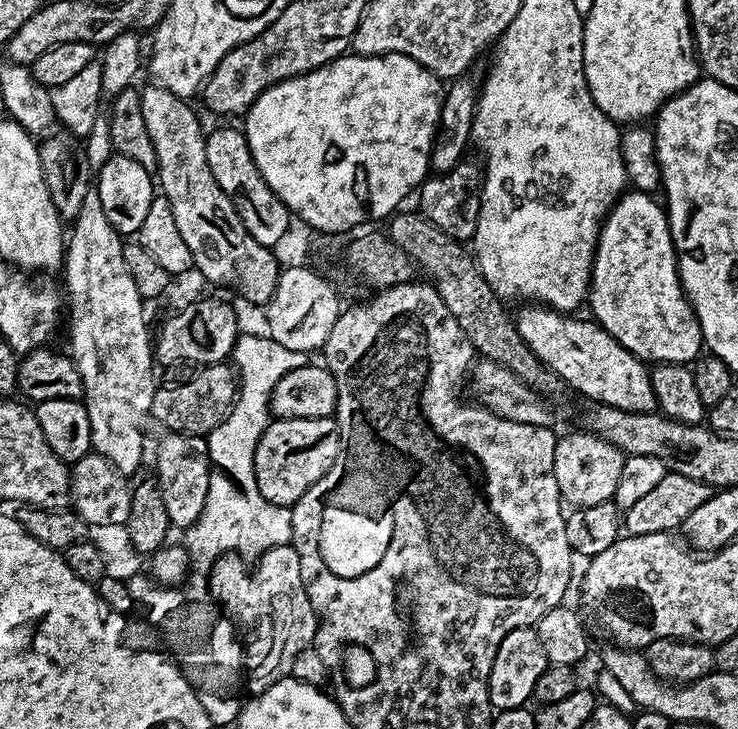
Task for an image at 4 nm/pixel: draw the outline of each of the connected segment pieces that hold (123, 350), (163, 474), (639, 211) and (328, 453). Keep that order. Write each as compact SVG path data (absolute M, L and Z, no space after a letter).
M94 190L88 192L82 202L82 210L71 225L62 265L64 280L68 283L68 296L72 299L70 355L78 366L78 374L82 374L82 403L90 418L92 451L109 460L122 475L132 478L137 475L135 472L144 460L144 420L146 424L158 380L152 377L154 340L150 332L148 336L148 324L144 321L146 304L140 299L138 289L134 287L130 270L126 270L124 245L125 241L120 233L114 230L114 226L110 226L106 210L102 210L102 198L98 198Z
M177 432L169 435L168 440L156 452L155 480L160 483L162 499L166 502L166 514L170 514L170 522L173 529L183 530L189 528L192 523L202 514L202 506L206 506L206 494L210 486L210 474L212 463L208 457L208 442L205 437L191 436L185 432Z
M628 190L608 209L608 215L600 226L596 251L593 252L587 303L595 323L639 360L691 365L702 352L700 323L676 271L676 247L670 234L667 211L652 199L649 193Z
M332 416L273 419L254 454L254 474L262 498L272 504L294 505L318 478L338 464L341 459L340 442L342 446L341 429Z

